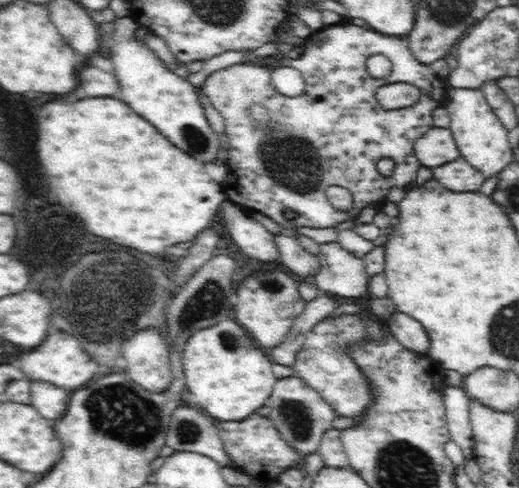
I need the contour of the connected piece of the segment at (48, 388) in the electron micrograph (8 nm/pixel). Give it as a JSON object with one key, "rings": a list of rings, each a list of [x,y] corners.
{"rings":[[[48,382],[30,383],[31,404],[45,419],[64,417],[70,393]]]}

